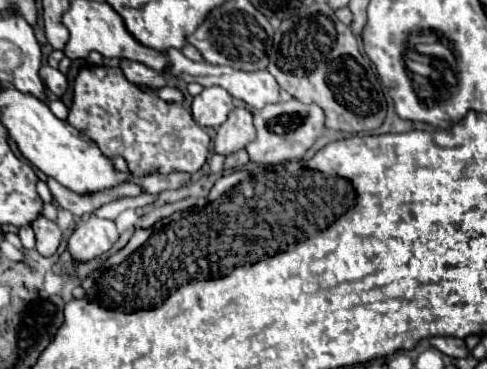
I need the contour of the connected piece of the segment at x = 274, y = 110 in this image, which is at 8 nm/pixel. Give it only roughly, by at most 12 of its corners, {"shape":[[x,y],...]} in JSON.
{"shape":[[298,100],[256,110],[262,166],[300,160],[326,132],[322,110]]}

